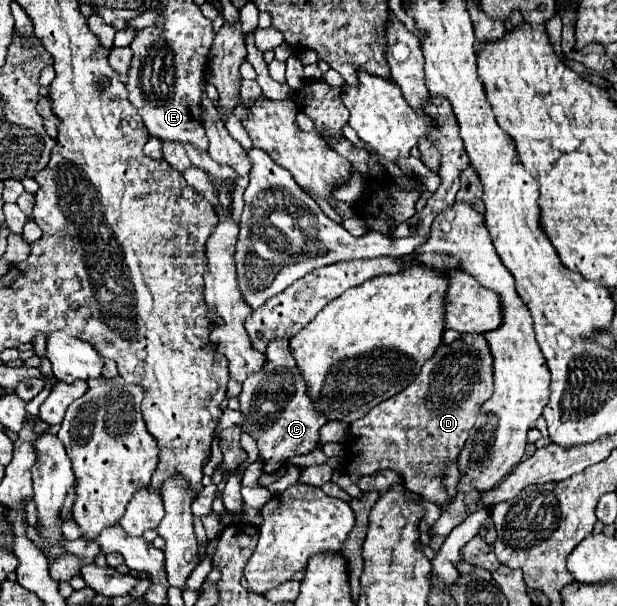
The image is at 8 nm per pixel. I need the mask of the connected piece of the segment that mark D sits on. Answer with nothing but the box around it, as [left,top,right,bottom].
[345,334,493,506]

